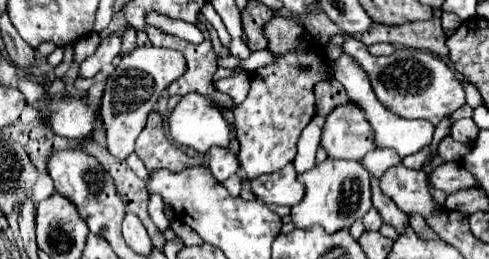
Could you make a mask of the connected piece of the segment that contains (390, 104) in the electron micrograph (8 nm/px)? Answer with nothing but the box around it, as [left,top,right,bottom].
[343,36,465,126]

